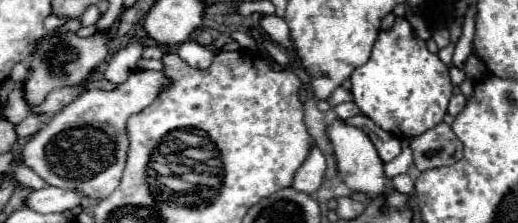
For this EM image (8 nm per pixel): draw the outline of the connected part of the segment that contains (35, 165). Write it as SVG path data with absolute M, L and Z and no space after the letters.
M136 70L112 92L84 90L26 144L20 162L30 166L50 186L82 192L92 200L110 196L118 188L126 164L126 120L144 110L160 94L164 84L166 78L162 72Z

